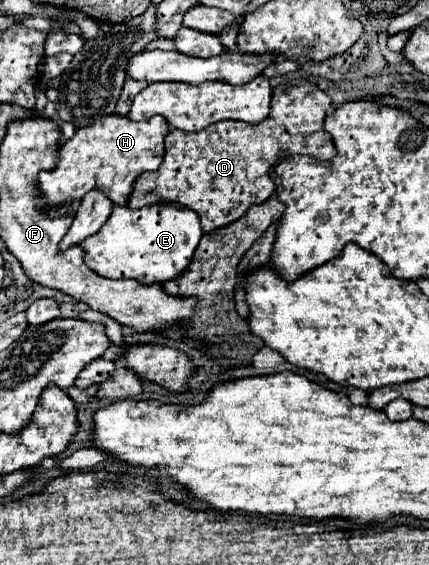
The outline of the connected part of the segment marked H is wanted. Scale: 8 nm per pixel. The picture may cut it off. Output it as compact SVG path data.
M119 114L101 116L91 126L77 130L59 146L55 170L39 174L39 192L45 196L41 208L57 208L67 198L81 200L93 188L103 190L113 204L127 204L137 174L157 170L163 162L163 138L167 132L169 124L163 116L133 122Z

